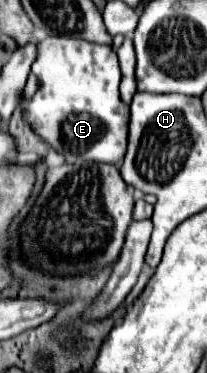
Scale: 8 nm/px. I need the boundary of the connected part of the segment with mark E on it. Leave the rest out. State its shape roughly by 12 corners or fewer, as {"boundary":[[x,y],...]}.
{"boundary":[[45,38],[27,122],[71,164],[115,164],[129,106],[109,46]]}

